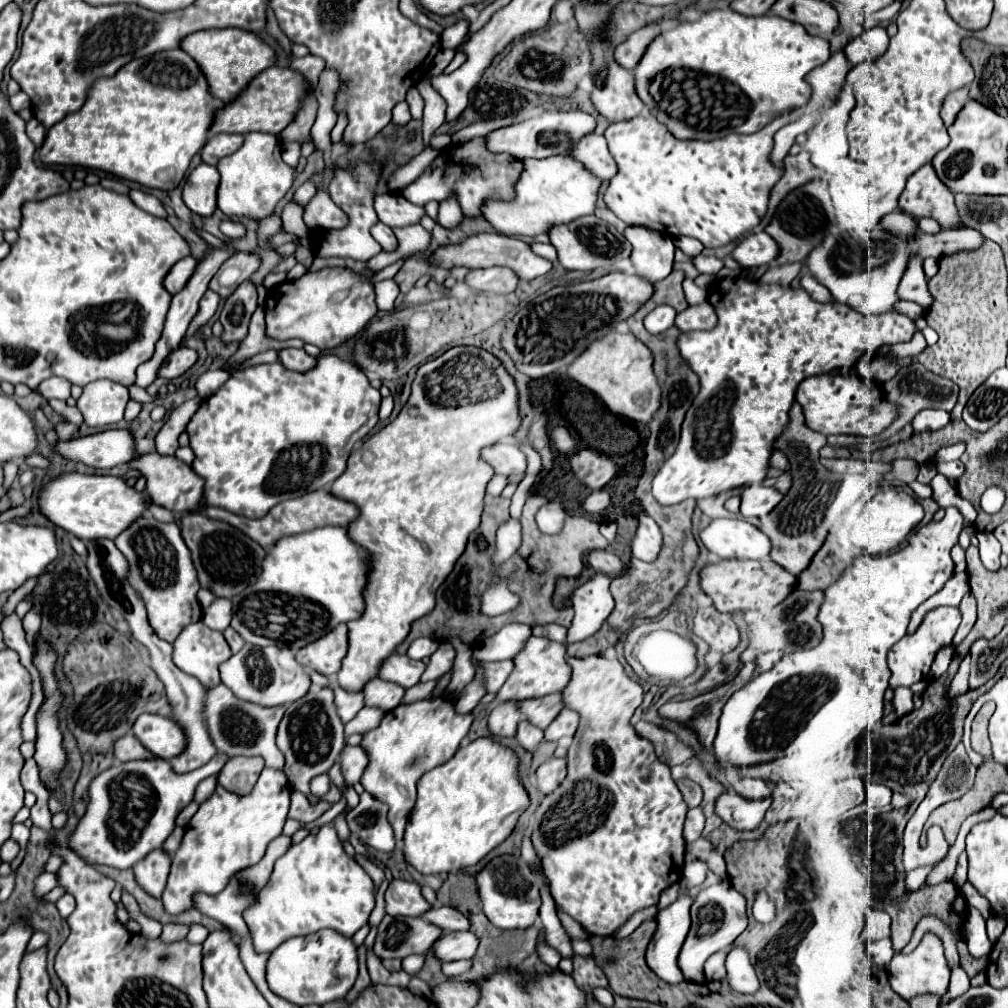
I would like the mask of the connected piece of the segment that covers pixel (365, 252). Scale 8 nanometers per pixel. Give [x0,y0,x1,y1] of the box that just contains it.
[312,157,386,261]

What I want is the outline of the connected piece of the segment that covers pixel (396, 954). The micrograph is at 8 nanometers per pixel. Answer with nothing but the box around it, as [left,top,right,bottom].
[374,915,444,959]

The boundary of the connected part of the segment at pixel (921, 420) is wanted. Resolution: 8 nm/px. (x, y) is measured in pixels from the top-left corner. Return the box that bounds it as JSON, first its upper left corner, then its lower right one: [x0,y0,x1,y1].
[912,409,950,431]

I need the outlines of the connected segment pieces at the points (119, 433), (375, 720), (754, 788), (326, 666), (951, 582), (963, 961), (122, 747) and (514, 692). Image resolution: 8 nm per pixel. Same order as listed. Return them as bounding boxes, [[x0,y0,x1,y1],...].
[[54,429,136,469],[346,707,386,737],[734,779,770,801],[296,625,348,677],[908,572,970,635],[958,943,986,977],[116,735,156,761],[498,637,572,703]]

